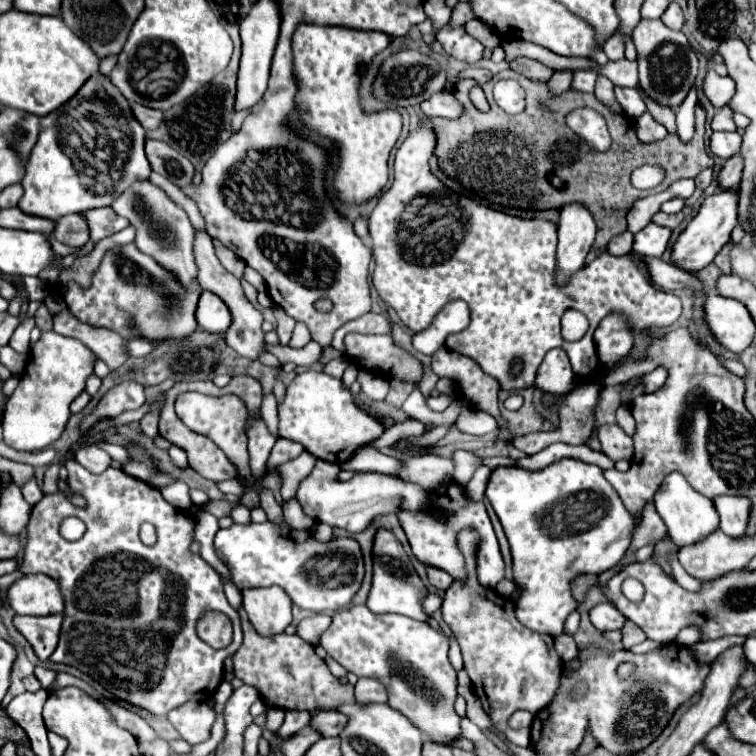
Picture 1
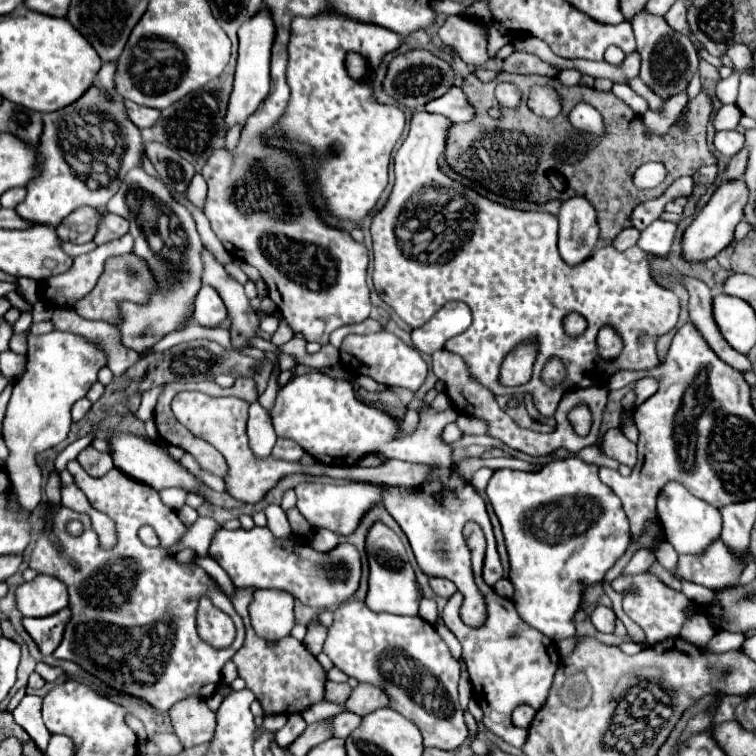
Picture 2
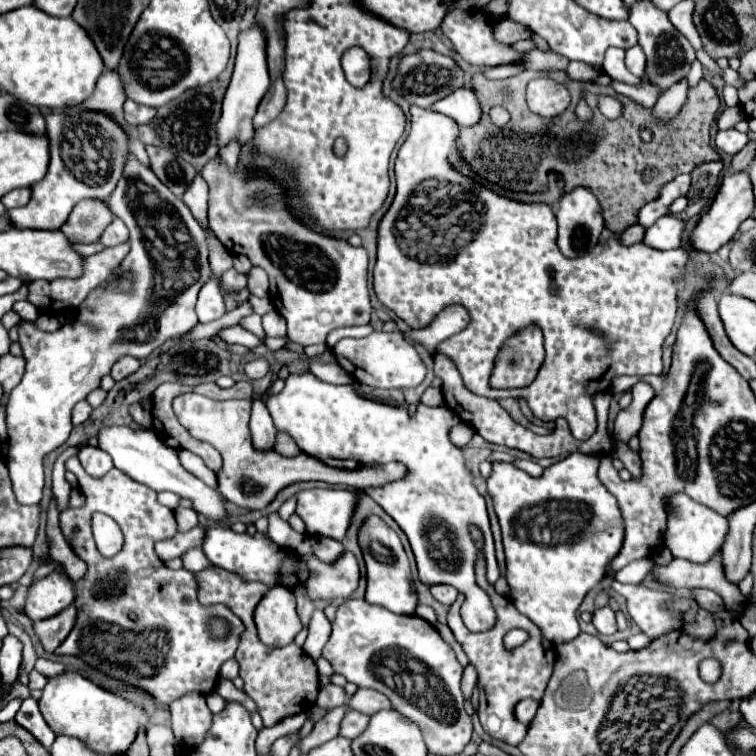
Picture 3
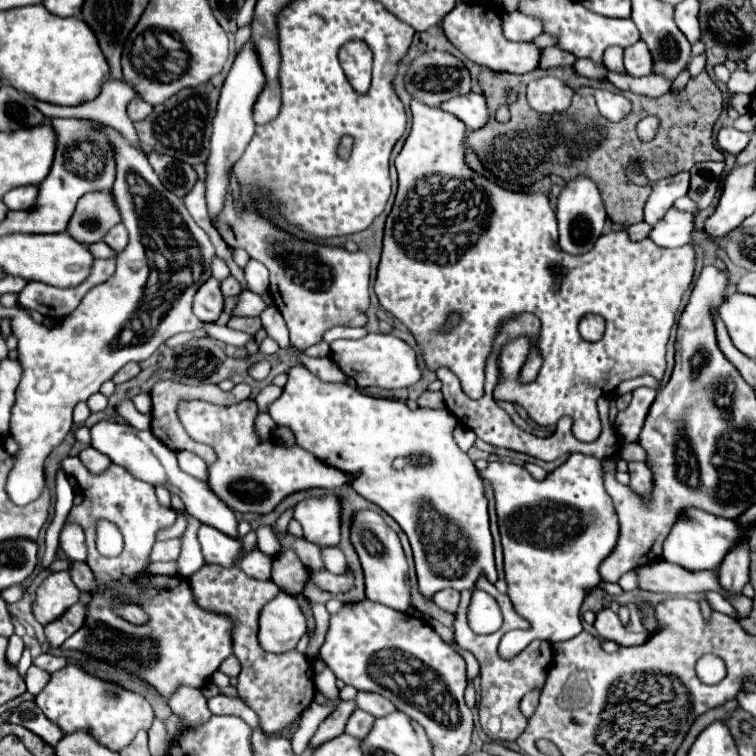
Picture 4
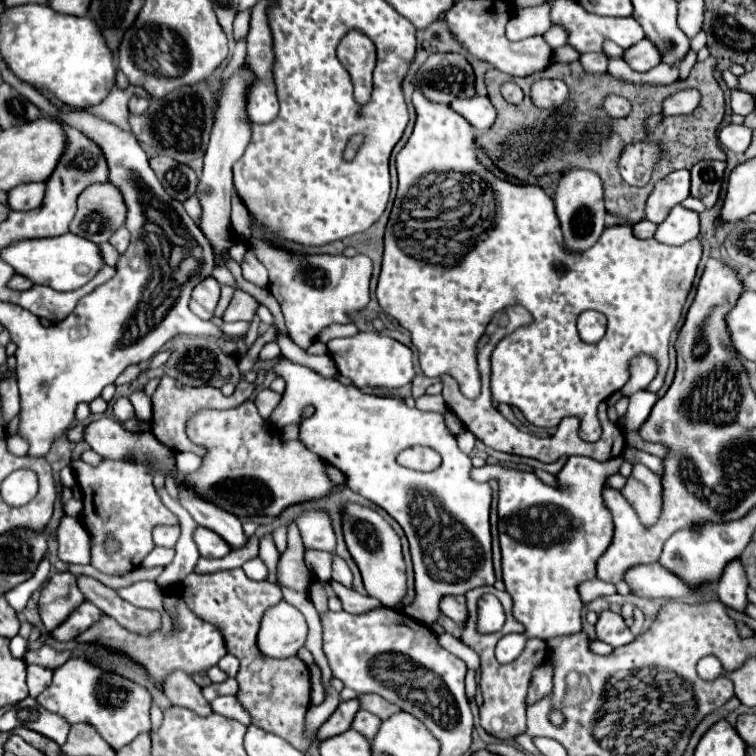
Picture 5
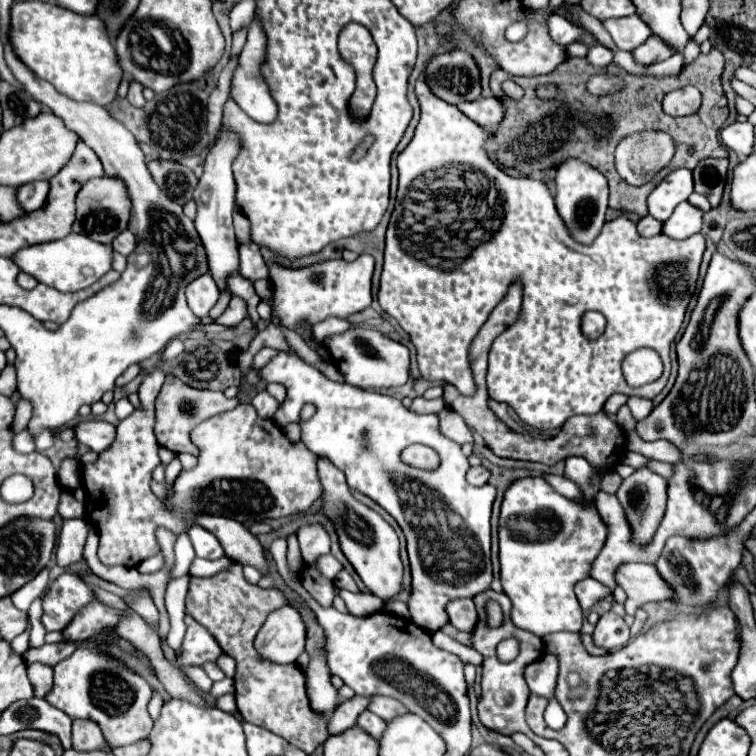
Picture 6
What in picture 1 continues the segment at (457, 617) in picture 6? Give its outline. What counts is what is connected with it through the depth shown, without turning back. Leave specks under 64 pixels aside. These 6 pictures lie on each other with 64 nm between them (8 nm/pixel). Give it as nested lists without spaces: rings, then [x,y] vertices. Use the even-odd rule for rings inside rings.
[[[426,566],[426,572],[428,572],[428,580],[432,586],[436,588],[448,588],[452,584],[452,576],[436,566]]]

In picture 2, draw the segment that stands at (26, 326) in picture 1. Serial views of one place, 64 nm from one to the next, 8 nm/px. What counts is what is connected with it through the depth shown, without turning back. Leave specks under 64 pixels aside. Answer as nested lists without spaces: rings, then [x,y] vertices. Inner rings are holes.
[[[22,332],[22,334],[14,334],[12,336],[12,340],[10,340],[10,350],[14,350],[14,352],[18,352],[18,354],[26,354],[26,350],[28,350],[28,346],[26,346],[26,336],[28,332]]]

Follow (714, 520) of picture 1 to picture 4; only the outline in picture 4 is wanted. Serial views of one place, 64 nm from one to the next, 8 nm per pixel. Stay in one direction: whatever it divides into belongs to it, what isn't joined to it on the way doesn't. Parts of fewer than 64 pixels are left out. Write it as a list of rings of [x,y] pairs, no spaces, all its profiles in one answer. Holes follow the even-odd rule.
[[[688,508],[684,514],[678,516],[676,524],[672,526],[664,542],[662,558],[666,562],[676,562],[688,570],[706,570],[706,568],[714,570],[722,562],[724,554],[738,542],[738,538],[740,538],[740,530],[734,520],[718,518],[700,508]]]

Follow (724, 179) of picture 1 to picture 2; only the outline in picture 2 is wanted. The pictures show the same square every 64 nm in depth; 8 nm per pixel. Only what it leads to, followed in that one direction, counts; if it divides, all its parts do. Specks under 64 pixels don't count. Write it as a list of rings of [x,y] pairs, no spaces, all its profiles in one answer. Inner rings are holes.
[[[740,150],[738,154],[734,154],[730,158],[730,164],[726,168],[726,180],[740,180],[744,170],[746,170],[746,160],[748,160],[748,152]]]

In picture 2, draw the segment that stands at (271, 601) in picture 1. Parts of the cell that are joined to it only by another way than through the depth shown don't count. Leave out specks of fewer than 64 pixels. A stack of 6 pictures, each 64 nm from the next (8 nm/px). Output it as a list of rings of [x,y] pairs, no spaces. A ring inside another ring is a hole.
[[[254,590],[248,604],[252,628],[268,642],[290,634],[294,626],[294,598],[284,590]]]

